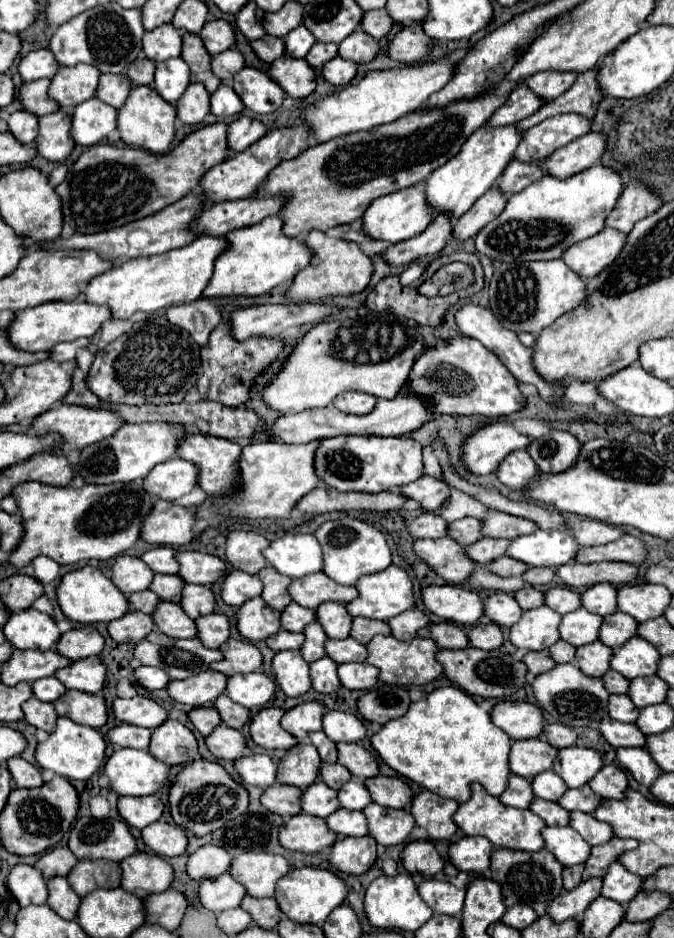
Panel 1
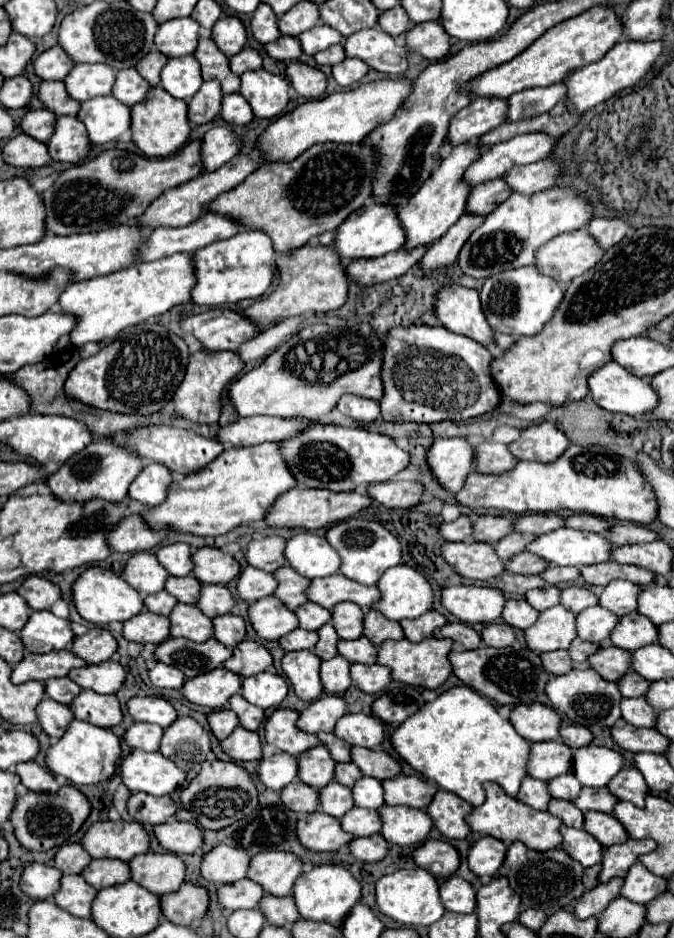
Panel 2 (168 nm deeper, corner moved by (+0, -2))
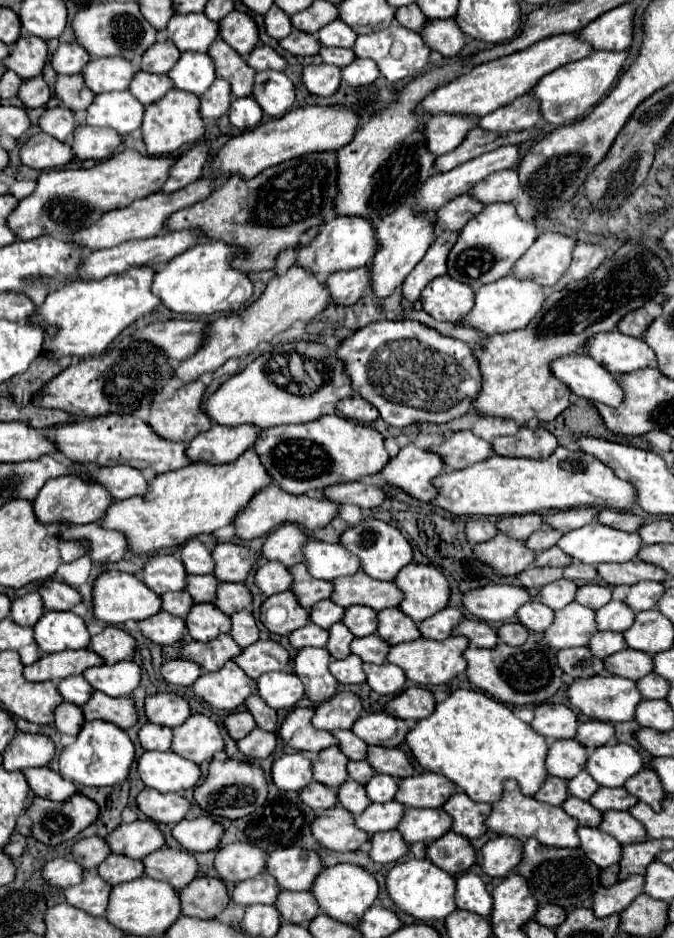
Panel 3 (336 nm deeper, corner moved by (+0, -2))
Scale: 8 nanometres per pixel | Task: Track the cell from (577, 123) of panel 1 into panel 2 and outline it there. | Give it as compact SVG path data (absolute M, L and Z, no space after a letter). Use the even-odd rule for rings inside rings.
M530 132L516 136L508 142L500 142L492 148L488 148L480 160L476 160L466 170L466 180L476 186L486 180L494 180L498 176L504 176L506 170L510 170L516 164L532 164L540 158L548 158L560 138L554 138L546 132Z

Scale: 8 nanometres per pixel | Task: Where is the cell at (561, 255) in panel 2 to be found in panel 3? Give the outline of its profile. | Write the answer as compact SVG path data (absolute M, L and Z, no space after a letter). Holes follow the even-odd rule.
M540 234L528 252L514 264L512 276L550 288L562 278L564 270L568 270L572 250L574 238L564 234Z

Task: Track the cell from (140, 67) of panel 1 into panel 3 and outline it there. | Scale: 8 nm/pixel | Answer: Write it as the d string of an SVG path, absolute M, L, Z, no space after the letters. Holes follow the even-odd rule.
M160 40L152 44L144 56L142 56L142 70L152 72L152 74L166 74L172 70L172 66L180 60L180 50L172 46L170 40Z

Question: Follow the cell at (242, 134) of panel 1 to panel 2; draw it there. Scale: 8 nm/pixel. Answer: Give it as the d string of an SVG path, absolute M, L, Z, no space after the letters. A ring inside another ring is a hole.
M212 128L202 138L202 162L206 172L224 166L242 150L242 138L230 128Z

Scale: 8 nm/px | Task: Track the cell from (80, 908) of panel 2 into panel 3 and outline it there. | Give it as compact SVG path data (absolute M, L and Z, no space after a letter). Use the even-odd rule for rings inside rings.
M88 870L84 874L84 882L80 886L70 886L66 890L66 900L68 904L92 914L92 916L104 916L108 908L108 898L110 898L112 886L104 882L96 870Z

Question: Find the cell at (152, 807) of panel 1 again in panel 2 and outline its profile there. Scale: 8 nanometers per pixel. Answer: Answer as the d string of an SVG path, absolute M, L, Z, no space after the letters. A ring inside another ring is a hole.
M144 792L132 794L128 800L128 814L132 816L132 820L142 820L140 824L162 824L166 822L166 818L172 818L176 812L176 802L170 796L150 796Z

